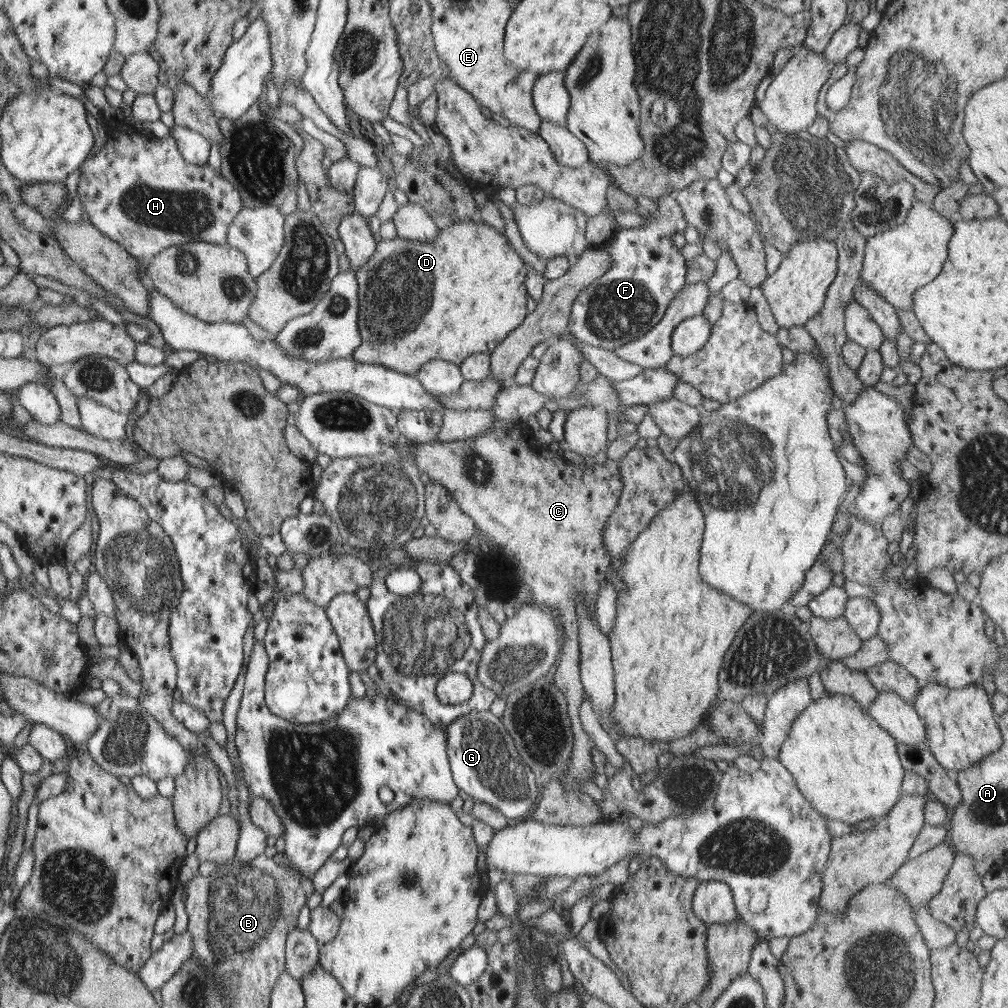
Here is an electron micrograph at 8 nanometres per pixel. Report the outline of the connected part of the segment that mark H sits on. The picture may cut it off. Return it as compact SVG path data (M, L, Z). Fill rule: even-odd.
M111 117L105 118L104 131L103 146L83 161L76 185L82 210L99 233L122 245L132 257L148 262L158 252L173 245L196 242L225 244L229 226L243 206L239 193L219 172L213 171L207 164L195 165L187 161L171 134L167 138L149 138L133 132L129 126L123 126L123 122L117 124L117 130L113 130Z

